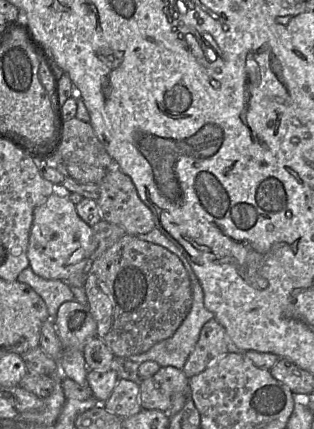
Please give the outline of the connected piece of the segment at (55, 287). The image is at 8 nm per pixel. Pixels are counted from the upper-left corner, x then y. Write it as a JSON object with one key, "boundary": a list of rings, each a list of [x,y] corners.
{"boundary":[[[29,266],[19,273],[16,280],[29,285],[40,295],[52,320],[62,303],[75,299],[71,287],[65,281],[42,278]]]}

